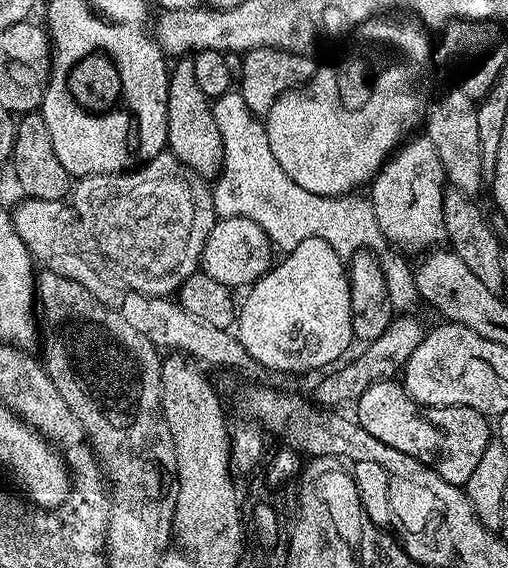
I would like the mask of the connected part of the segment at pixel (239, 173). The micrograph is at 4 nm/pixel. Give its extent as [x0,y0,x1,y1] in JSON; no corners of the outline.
[211,92,417,311]

